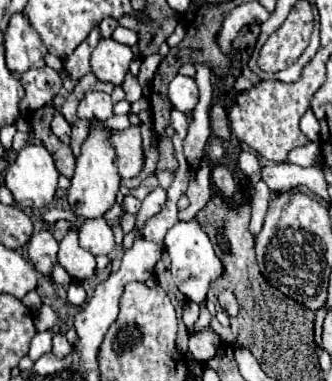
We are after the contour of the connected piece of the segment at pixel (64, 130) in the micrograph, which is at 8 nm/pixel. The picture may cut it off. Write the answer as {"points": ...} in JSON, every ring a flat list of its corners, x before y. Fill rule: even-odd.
{"points":[[55,113,53,121,51,121,51,131,63,141,69,143,69,135,71,135,71,125,65,121,65,117,61,113]]}

